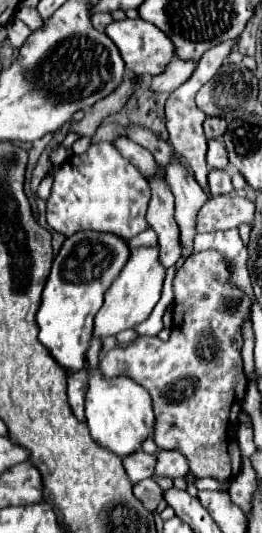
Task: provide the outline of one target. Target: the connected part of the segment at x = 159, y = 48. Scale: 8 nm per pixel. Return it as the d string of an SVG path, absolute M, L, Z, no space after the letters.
M143 19L113 21L105 33L113 39L117 49L121 51L121 57L127 69L139 77L153 77L153 75L163 73L167 63L175 57L175 45L171 43L171 39L165 37L165 33L159 27L151 25L149 21L143 21Z

